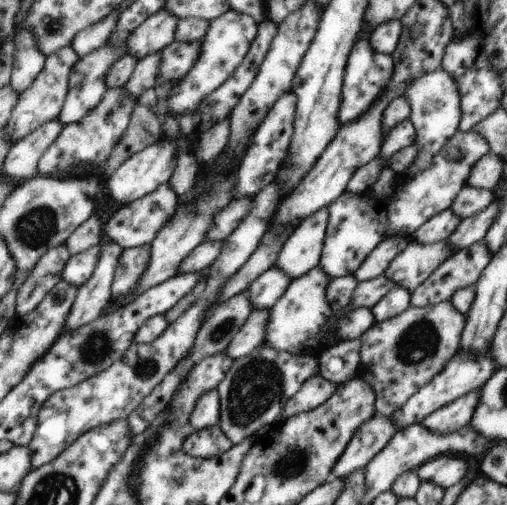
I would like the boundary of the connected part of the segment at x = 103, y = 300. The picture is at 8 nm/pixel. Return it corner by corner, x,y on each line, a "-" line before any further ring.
107,239
102,242
93,275
77,289
77,297
67,318
65,332
96,320
112,302
111,286
123,250
123,246
117,242

